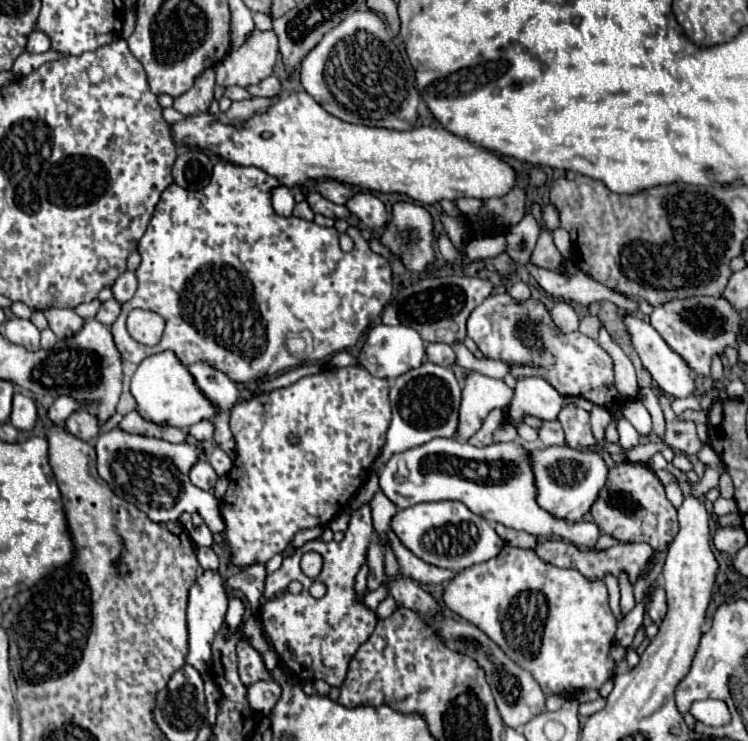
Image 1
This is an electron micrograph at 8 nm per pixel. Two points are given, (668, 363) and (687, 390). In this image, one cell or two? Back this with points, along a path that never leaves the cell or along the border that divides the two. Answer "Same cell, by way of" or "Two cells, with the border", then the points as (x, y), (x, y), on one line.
Same cell, by way of (671, 377)

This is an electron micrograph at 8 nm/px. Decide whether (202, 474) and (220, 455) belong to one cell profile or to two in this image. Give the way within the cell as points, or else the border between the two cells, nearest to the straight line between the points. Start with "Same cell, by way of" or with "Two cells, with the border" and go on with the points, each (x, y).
Two cells, with the border (206, 458), (207, 461), (212, 465), (212, 468), (214, 468), (214, 470), (216, 470), (216, 472), (219, 474), (219, 477)

